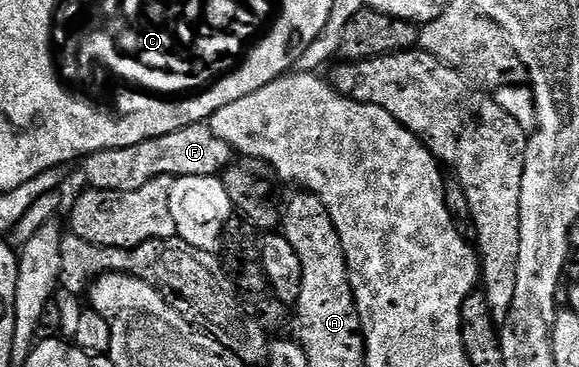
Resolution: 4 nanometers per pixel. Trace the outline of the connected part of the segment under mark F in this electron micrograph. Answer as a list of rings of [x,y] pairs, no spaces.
[[[196,124],[177,132],[169,132],[165,136],[157,136],[153,140],[145,140],[141,144],[133,144],[129,148],[109,148],[93,152],[82,159],[81,167],[83,166],[83,174],[87,177],[86,185],[92,190],[133,192],[137,188],[145,188],[145,184],[161,176],[173,179],[185,176],[219,176],[232,161],[231,146],[225,144],[225,140],[217,140],[210,125]]]

